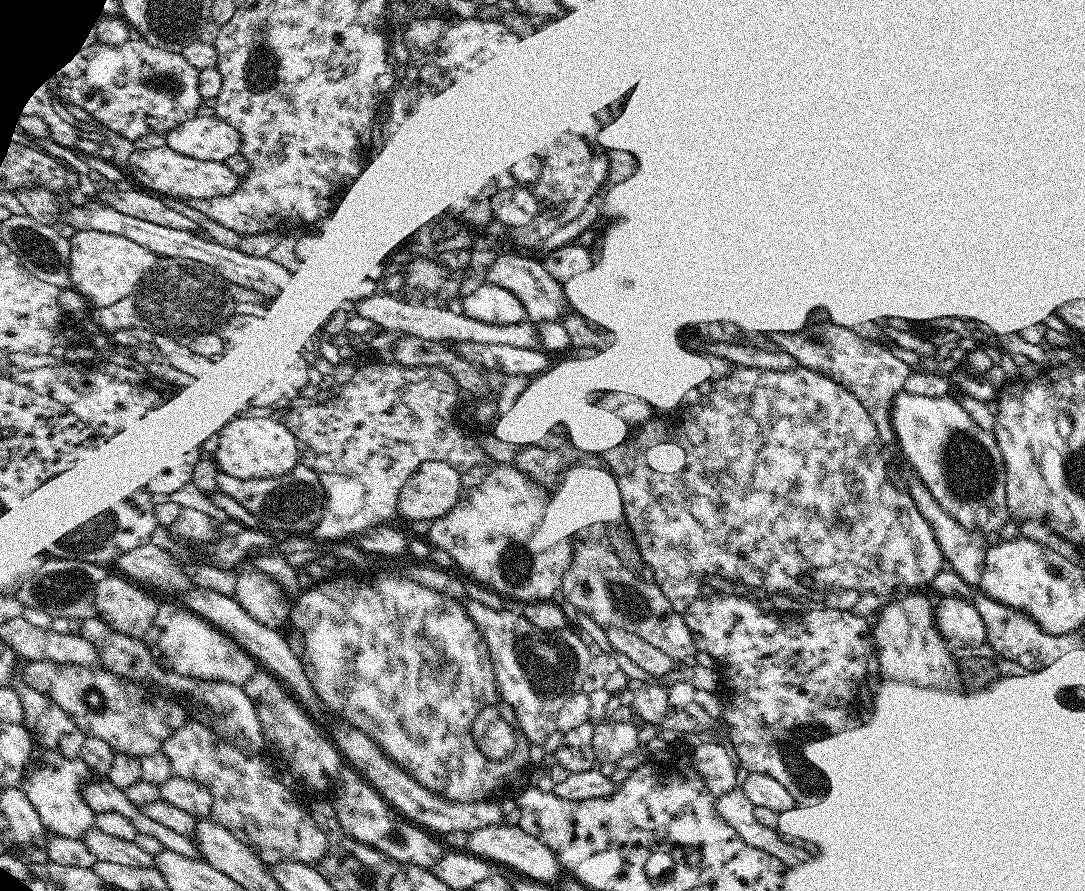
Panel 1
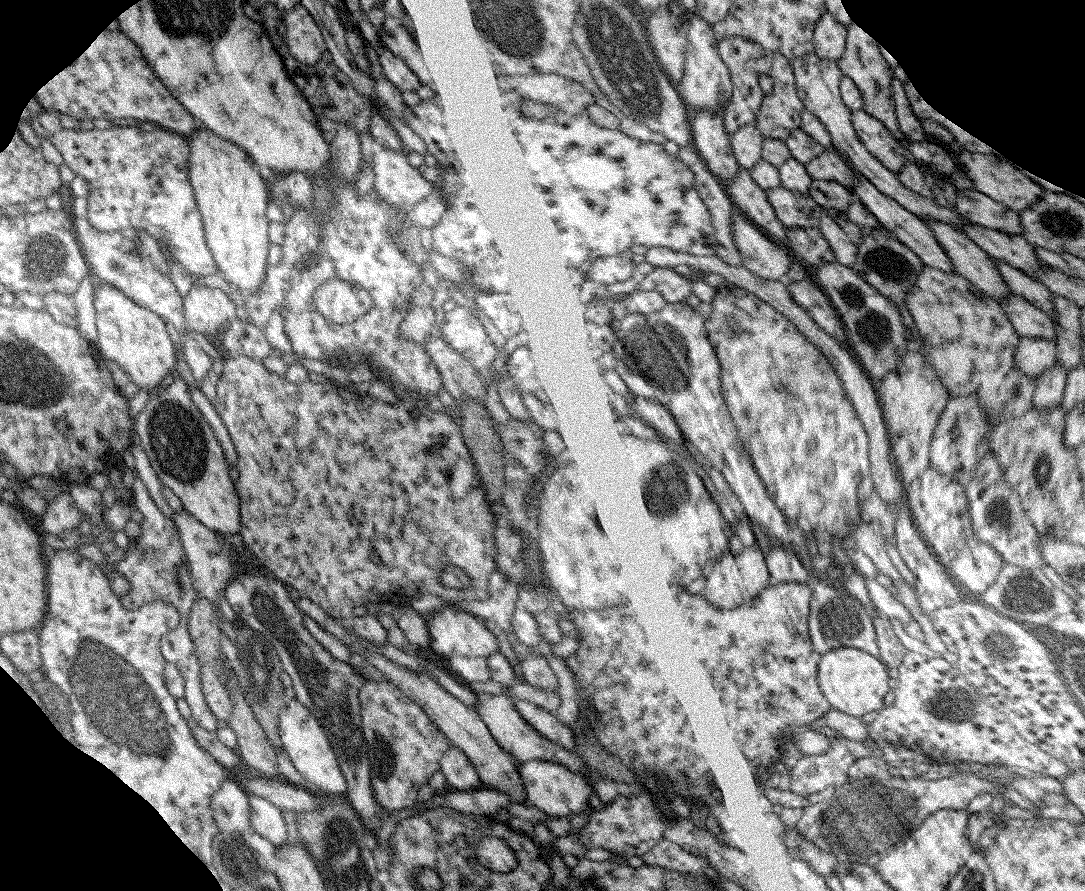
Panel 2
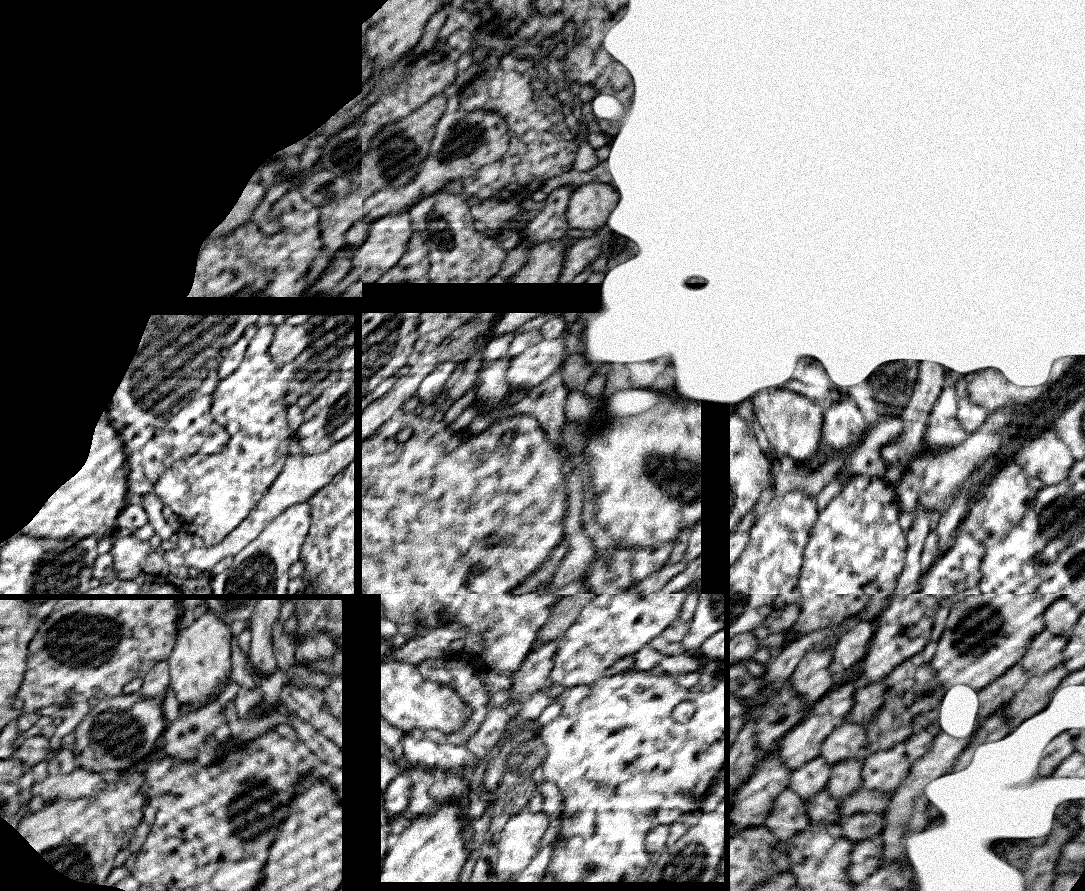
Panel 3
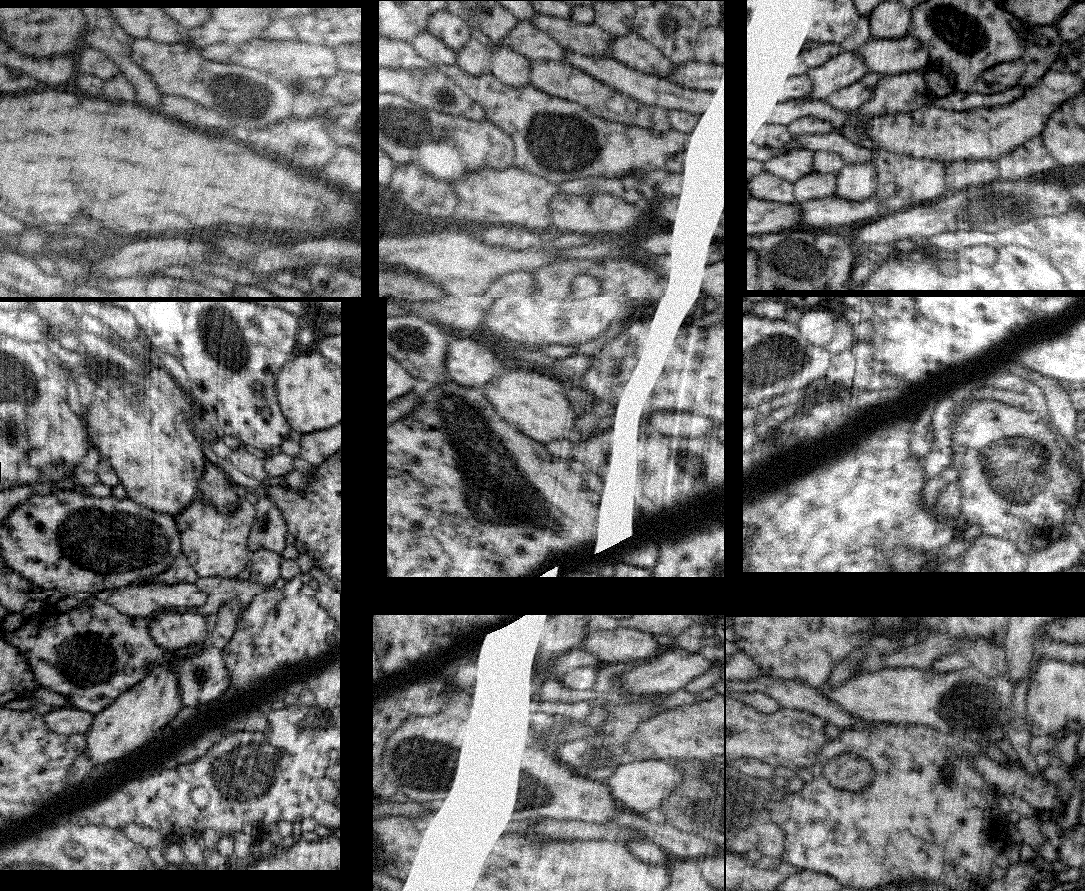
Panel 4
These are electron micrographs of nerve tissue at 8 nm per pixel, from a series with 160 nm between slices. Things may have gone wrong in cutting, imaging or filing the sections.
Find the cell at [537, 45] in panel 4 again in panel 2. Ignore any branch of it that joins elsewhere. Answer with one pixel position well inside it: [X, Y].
[1068, 316]

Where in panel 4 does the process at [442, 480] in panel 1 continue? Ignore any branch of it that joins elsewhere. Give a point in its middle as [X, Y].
[537, 405]

